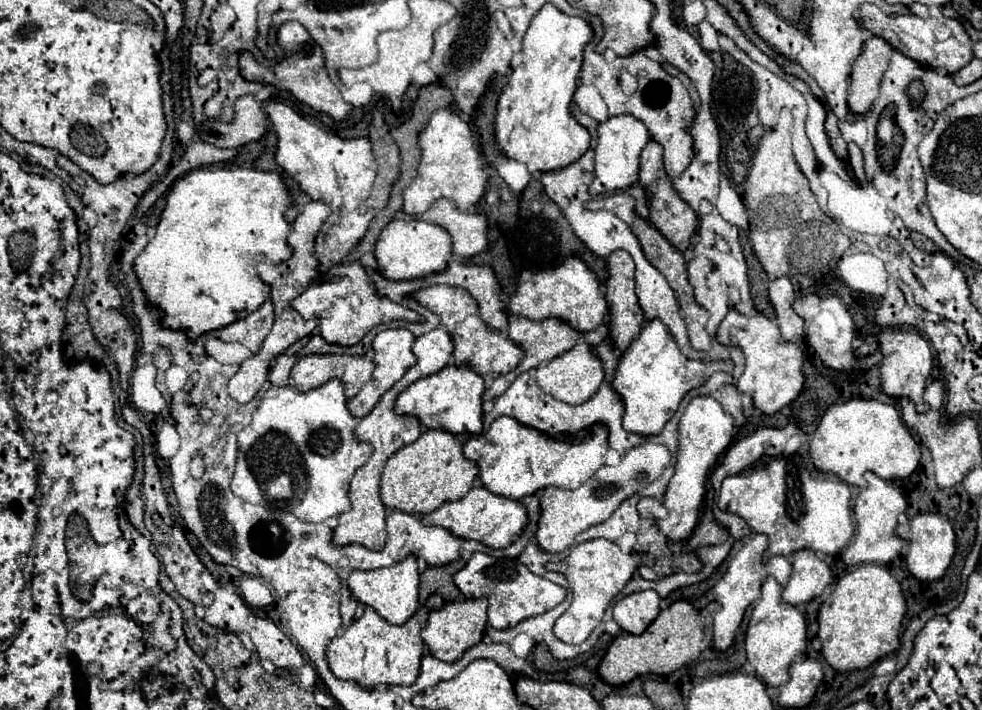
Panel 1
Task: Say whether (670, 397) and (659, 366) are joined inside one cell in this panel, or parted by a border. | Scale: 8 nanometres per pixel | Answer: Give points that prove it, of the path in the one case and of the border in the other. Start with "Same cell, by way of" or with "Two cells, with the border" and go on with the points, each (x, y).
Same cell, by way of (663, 382)

